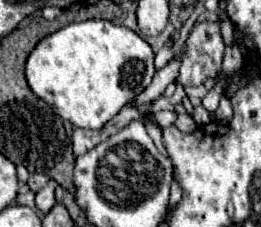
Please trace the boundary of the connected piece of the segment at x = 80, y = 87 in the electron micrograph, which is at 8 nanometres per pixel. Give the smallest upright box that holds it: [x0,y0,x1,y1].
[25,19,153,129]

